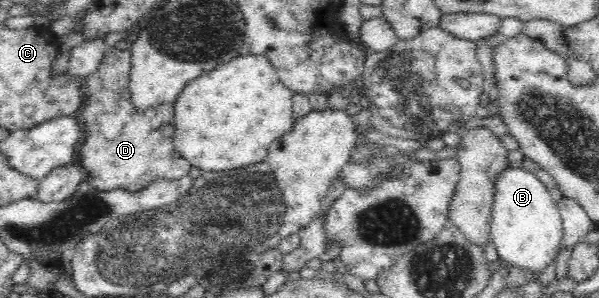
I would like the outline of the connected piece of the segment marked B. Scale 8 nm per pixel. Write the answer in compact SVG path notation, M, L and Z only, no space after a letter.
M506 169L496 180L490 239L500 259L525 272L529 270L540 274L559 254L563 240L563 221L557 202L554 202L544 184L528 170Z

